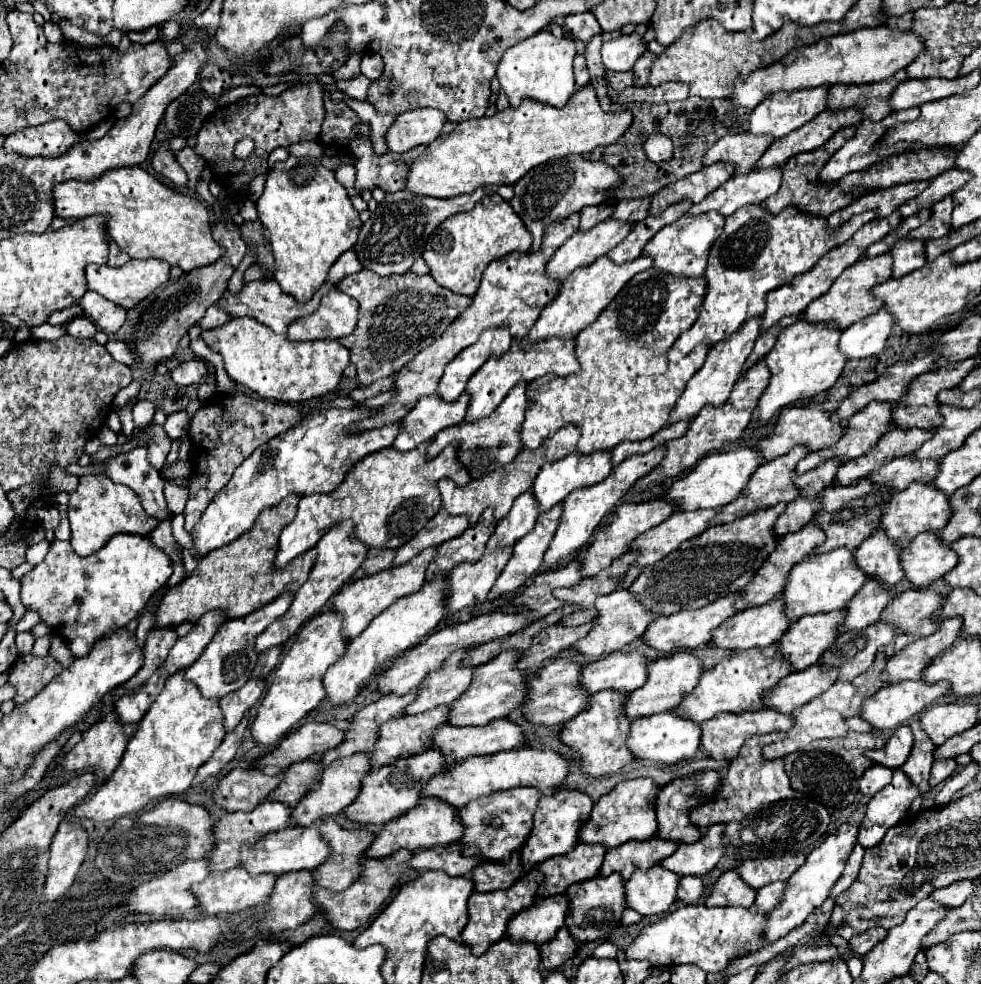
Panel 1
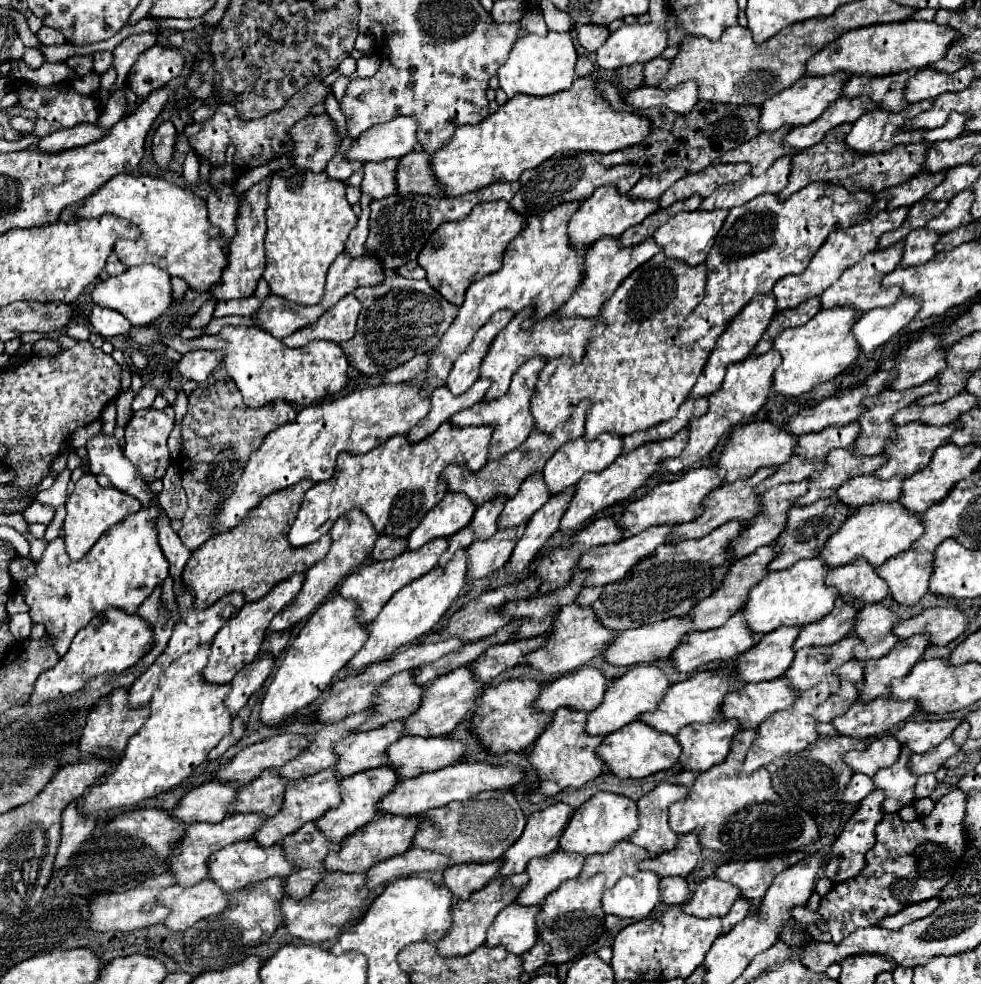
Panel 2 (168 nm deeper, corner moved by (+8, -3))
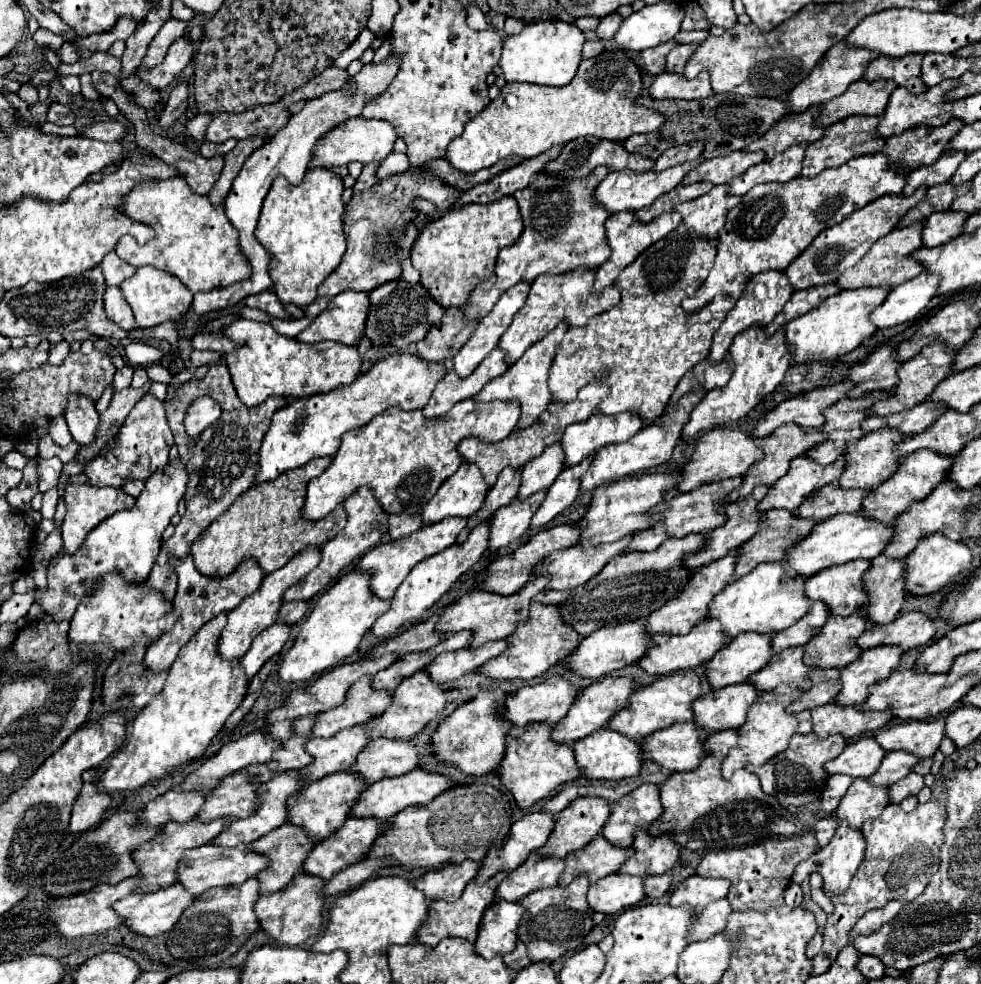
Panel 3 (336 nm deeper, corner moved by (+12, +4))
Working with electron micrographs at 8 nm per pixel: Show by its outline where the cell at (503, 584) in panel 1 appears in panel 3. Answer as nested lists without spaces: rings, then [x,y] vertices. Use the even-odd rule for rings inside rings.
[[[584,458],[584,462],[580,462],[580,466],[572,466],[558,474],[558,478],[550,486],[544,502],[532,516],[532,524],[530,524],[532,528],[546,526],[550,520],[554,520],[564,508],[568,508],[574,502],[574,498],[578,496],[580,476],[588,470],[590,462],[592,462],[592,458]]]

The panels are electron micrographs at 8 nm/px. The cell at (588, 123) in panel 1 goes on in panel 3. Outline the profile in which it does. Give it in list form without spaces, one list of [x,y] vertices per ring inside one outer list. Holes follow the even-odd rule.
[[[610,50],[610,54],[582,60],[574,80],[560,88],[506,84],[484,112],[464,124],[464,132],[450,142],[446,160],[462,174],[474,174],[512,156],[522,160],[534,158],[556,144],[580,136],[622,142],[634,134],[648,134],[662,126],[664,116],[656,110],[636,106],[640,90],[640,70],[626,52],[620,50]]]

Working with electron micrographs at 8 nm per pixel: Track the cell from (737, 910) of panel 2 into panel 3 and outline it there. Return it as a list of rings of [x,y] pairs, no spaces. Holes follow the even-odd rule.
[[[726,898],[708,904],[700,912],[700,922],[696,922],[696,930],[692,930],[692,940],[706,940],[712,934],[722,932],[730,914],[732,914],[732,906]]]

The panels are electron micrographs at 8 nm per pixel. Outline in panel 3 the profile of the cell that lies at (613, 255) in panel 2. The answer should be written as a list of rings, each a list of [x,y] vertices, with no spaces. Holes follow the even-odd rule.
[[[634,212],[632,214],[612,214],[608,220],[606,220],[606,240],[608,240],[608,246],[610,246],[610,258],[596,270],[596,276],[594,276],[594,292],[600,292],[608,286],[612,286],[612,282],[618,278],[618,274],[632,262],[638,258],[638,254],[642,250],[646,250],[648,246],[652,246],[654,242],[662,240],[666,234],[670,234],[676,226],[680,224],[680,214],[662,214],[660,218],[654,218],[652,222],[636,222],[634,218]]]

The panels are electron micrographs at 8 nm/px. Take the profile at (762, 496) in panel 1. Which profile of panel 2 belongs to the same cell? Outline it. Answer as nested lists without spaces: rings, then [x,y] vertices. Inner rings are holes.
[[[764,467],[764,469],[758,469],[758,473],[754,473],[750,479],[746,481],[734,481],[734,483],[724,483],[720,485],[718,489],[714,489],[706,499],[704,499],[704,511],[700,517],[696,517],[694,521],[690,523],[682,523],[682,525],[676,525],[676,529],[672,529],[672,537],[668,537],[666,543],[680,543],[684,539],[698,539],[698,537],[704,537],[708,531],[736,519],[736,521],[750,521],[752,517],[756,517],[760,513],[760,497],[754,493],[754,487],[764,481],[766,477],[772,475],[772,471],[776,471],[776,467]]]

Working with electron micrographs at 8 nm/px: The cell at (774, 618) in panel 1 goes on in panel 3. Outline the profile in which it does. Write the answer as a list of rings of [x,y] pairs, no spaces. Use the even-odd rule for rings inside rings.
[[[704,620],[698,626],[694,626],[688,634],[680,636],[680,634],[654,634],[654,644],[652,648],[646,652],[646,656],[638,662],[648,674],[672,674],[676,670],[690,670],[702,662],[708,662],[708,658],[712,658],[720,648],[724,648],[730,642],[730,638],[724,634],[724,630],[720,628],[718,620]]]

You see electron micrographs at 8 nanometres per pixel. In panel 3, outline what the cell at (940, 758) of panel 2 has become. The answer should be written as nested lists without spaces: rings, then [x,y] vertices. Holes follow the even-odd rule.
[[[894,750],[888,752],[884,762],[880,764],[880,770],[876,770],[876,774],[872,774],[872,778],[876,778],[876,782],[888,782],[894,784],[898,780],[902,780],[908,772],[912,772],[912,768],[918,764],[918,756],[904,752],[904,750]]]

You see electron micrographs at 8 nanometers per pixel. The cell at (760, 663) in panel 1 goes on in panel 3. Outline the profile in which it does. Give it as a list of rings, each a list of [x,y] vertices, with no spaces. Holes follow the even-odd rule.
[[[676,672],[670,676],[662,676],[656,682],[648,684],[646,688],[638,690],[632,696],[632,702],[624,710],[616,714],[616,718],[608,724],[612,730],[620,730],[630,738],[646,738],[656,730],[668,728],[676,722],[688,722],[694,718],[692,702],[700,696],[700,678],[694,672]]]

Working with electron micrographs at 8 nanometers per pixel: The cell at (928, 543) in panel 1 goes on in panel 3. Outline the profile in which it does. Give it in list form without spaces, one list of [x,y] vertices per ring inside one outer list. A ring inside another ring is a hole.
[[[880,554],[872,560],[870,570],[866,572],[866,590],[868,590],[868,612],[872,614],[874,624],[892,622],[904,604],[906,588],[906,560],[888,558]]]

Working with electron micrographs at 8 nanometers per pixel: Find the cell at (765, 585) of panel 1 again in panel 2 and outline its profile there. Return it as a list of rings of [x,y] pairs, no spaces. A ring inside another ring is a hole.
[[[768,545],[768,547],[760,547],[756,549],[752,555],[744,557],[744,559],[736,559],[736,565],[732,565],[732,573],[728,573],[728,577],[724,577],[724,585],[720,589],[716,589],[716,593],[712,593],[712,597],[708,597],[708,601],[700,601],[700,605],[696,605],[696,609],[692,609],[690,619],[694,625],[694,631],[702,629],[712,629],[712,627],[720,627],[724,625],[732,615],[736,615],[744,601],[748,599],[750,589],[766,575],[766,565],[776,557],[776,551]]]

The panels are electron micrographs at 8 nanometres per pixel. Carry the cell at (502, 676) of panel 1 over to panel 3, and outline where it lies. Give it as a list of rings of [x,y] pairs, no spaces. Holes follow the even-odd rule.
[[[426,670],[404,678],[404,682],[394,690],[392,698],[394,698],[392,706],[380,718],[374,718],[372,722],[366,724],[370,728],[372,738],[378,738],[378,736],[400,738],[400,740],[414,738],[424,726],[428,726],[432,720],[440,718],[444,712],[444,706],[446,706],[446,690],[442,690],[442,684],[432,680]]]

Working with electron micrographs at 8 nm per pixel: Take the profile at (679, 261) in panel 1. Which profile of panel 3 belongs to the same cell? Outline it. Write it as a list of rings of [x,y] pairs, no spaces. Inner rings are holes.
[[[714,186],[708,194],[676,204],[672,212],[682,214],[682,224],[688,230],[694,230],[702,238],[718,238],[720,226],[724,226],[724,218],[728,214],[728,208],[736,206],[740,202],[738,196],[726,194],[728,186]]]

